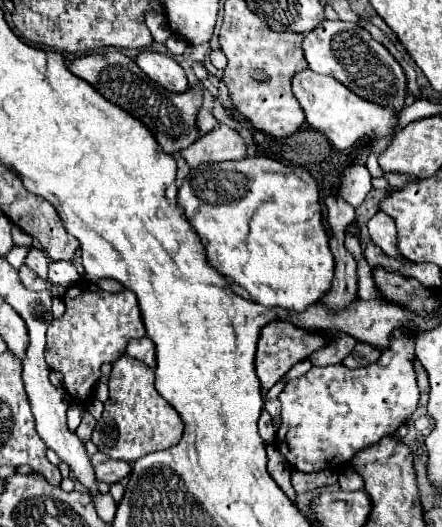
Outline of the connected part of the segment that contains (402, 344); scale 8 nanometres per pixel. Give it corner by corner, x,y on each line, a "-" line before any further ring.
394,330
394,332
392,332
392,346
390,346
388,350
384,350
382,356
380,356
380,360
374,362
374,364
368,364
368,366
356,368
356,370
346,368
344,364
334,364
334,366
324,366
324,368
312,366
304,376
300,376
300,378
296,378
296,380
290,380
290,382
284,386
282,394
280,394
280,402
282,402
282,426
280,426
280,430
276,432
276,446
278,446
278,450
282,452
282,456
288,460
288,464
290,464
294,470
300,470
300,472
320,472
320,470
328,470
328,468
334,468
334,466
340,466
340,464
350,464
352,458
354,458
360,450
364,450
364,448
380,442
382,438
394,434
404,422
410,420
410,416
416,412
418,400
420,400
420,392
418,392
418,384
416,384
412,360
414,360
414,338
398,338
398,330

